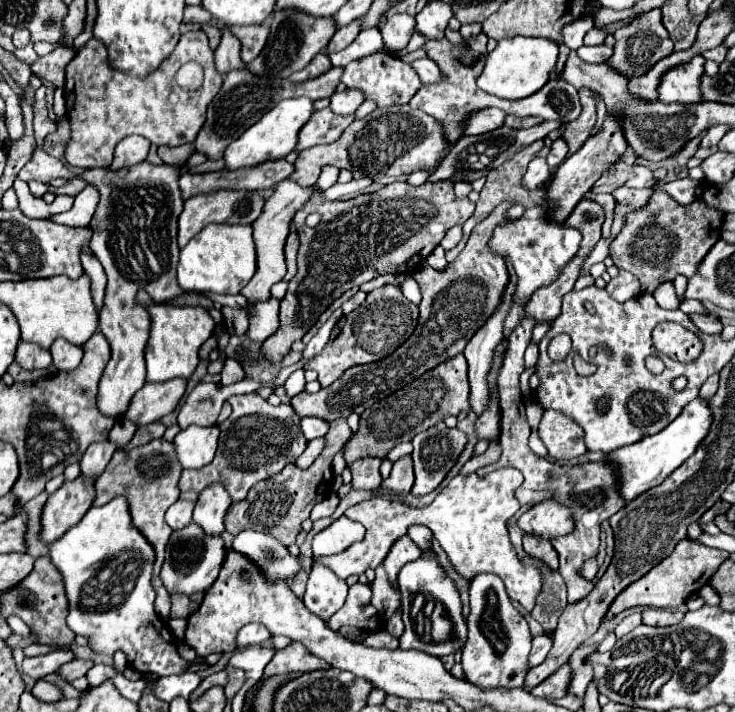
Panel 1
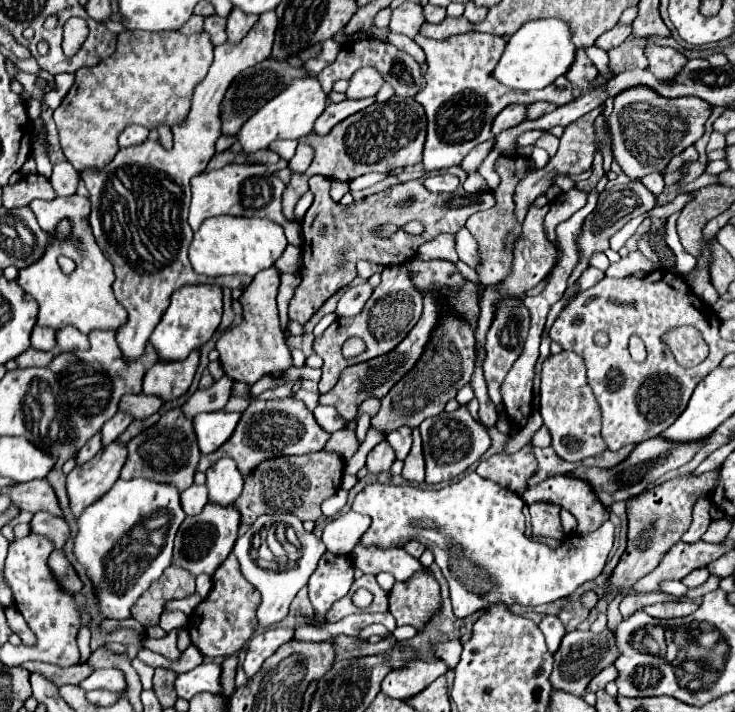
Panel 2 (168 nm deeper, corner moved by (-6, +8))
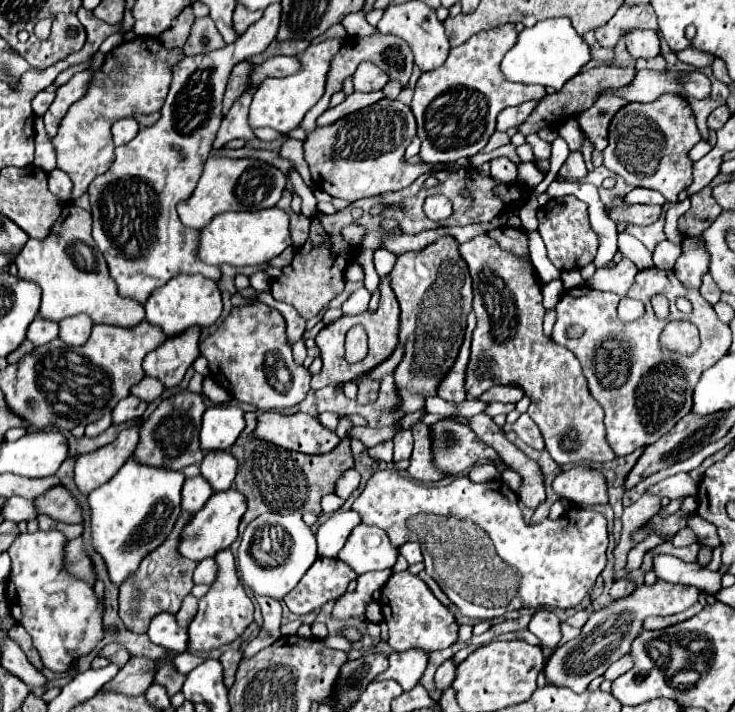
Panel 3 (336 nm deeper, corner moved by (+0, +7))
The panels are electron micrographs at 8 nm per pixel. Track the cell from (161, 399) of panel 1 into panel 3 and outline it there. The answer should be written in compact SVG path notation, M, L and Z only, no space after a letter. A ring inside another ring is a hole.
M189 329L185 337L175 337L173 341L165 341L159 349L149 353L143 361L143 371L147 377L159 379L165 389L177 387L191 363L199 357L199 333L197 329Z

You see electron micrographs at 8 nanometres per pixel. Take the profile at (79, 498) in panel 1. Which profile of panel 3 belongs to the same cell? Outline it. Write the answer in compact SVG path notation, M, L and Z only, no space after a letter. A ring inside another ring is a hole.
M139 427L125 429L119 433L119 437L113 443L101 447L97 451L79 455L77 463L75 463L77 489L83 495L87 495L93 489L101 487L103 483L107 483L131 457L131 453L137 445L137 437L139 437Z

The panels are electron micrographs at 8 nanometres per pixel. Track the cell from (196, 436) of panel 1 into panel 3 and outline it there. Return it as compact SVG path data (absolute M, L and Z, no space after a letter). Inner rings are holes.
M209 407L203 413L199 443L203 451L229 449L245 427L241 407Z

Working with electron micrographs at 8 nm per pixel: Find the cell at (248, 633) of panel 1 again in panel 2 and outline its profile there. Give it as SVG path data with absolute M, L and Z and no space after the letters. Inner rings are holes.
M263 514L251 528L237 538L233 554L239 560L243 576L259 590L261 604L257 610L259 626L269 628L279 624L287 612L295 594L307 584L309 576L315 572L319 558L325 554L325 544L313 534L305 532L303 522L291 514ZM289 530L295 532L295 538L289 540ZM267 568L285 568L285 570L267 570Z

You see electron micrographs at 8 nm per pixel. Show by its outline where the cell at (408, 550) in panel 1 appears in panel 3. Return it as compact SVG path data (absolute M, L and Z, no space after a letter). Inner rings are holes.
M405 543L403 547L399 547L399 553L407 559L407 563L419 563L419 561L423 561L421 549L419 549L417 543Z

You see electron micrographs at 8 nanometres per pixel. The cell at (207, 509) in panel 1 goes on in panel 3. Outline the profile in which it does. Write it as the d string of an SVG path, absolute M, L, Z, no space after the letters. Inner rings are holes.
M229 451L207 453L201 461L201 477L217 491L229 491L237 473L237 461Z

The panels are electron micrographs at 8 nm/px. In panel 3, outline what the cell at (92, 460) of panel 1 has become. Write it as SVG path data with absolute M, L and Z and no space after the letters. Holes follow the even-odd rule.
M129 395L125 399L119 401L119 405L115 405L115 409L111 411L111 417L113 417L113 425L121 425L125 421L131 421L131 419L137 419L143 415L143 411L147 409L147 403L139 401L137 397Z

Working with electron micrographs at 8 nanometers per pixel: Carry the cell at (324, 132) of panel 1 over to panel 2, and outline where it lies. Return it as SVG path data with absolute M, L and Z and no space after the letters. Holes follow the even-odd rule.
M375 96L363 98L363 100L343 100L343 102L337 102L337 104L329 104L325 108L325 112L315 120L313 132L315 134L327 134L335 124L339 124L347 116L351 116L351 114L367 108L373 102L375 102Z

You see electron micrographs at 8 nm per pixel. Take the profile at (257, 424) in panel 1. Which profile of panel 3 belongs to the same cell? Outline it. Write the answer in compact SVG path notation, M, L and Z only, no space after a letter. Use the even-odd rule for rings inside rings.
M265 411L257 417L253 437L283 447L287 451L309 455L327 453L339 443L337 433L325 429L309 413L285 415L279 411Z

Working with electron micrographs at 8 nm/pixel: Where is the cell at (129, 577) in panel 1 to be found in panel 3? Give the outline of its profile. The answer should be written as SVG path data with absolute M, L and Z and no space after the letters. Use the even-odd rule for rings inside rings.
M129 459L111 481L89 493L91 545L103 557L113 585L125 583L139 563L169 537L181 517L183 481L185 475L181 471L149 469Z

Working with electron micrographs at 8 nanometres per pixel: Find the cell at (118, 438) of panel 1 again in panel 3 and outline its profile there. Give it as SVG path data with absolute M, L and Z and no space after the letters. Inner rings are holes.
M145 377L137 387L131 389L131 395L137 399L143 399L145 403L155 401L157 397L161 397L161 393L163 393L163 385L153 377Z

